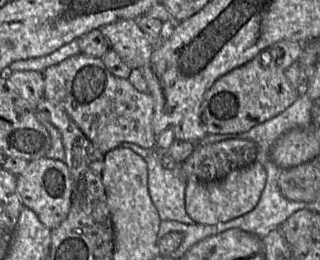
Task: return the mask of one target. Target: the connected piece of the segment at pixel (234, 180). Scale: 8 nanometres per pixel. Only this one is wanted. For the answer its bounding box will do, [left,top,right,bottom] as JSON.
[185,162,267,225]

